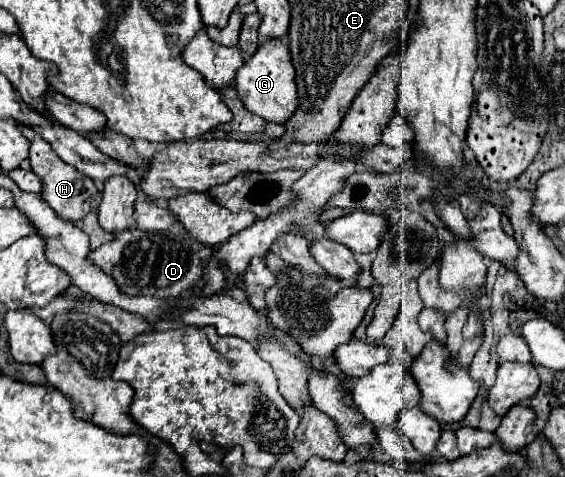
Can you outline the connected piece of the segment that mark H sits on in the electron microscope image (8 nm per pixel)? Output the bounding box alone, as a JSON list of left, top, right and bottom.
[22,125,98,221]

